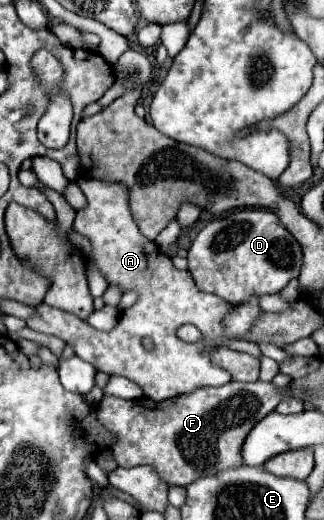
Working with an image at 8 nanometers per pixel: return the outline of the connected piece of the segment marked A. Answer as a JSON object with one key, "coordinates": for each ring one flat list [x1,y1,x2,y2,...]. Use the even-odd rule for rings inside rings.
{"coordinates":[[81,178,77,180,77,184,87,198,87,208,77,212,73,228,91,240,93,260,107,282,117,284,121,289,137,290,139,300,131,308,121,312,117,326,109,332,95,330,81,318,57,308,49,308,47,304,37,306,37,316,33,316,27,326,31,330,53,334,73,344,75,354,93,364,95,370,129,378,131,382,141,386,147,398,155,402,189,394,201,386,221,386,229,382,229,372,215,368,215,364,211,364,209,360,209,354,203,352,215,348,221,340,227,338,221,328,221,318,231,304,221,300,219,296,201,292,187,270,177,270,171,264,171,258,161,254,151,240,145,240,145,236,141,236,127,206,125,186],[181,324,197,326,207,338,195,344,179,340,175,336,175,328,179,328],[145,336,149,336,155,344,151,352,141,346,141,338]]}

